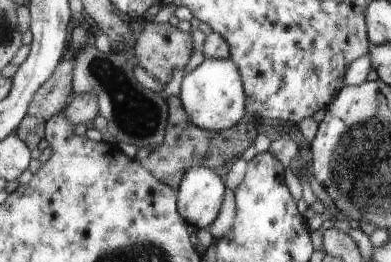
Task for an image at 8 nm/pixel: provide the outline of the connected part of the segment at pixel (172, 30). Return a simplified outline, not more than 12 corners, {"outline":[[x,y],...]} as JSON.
{"outline":[[145,18],[137,64],[167,85],[192,54],[192,32]]}

